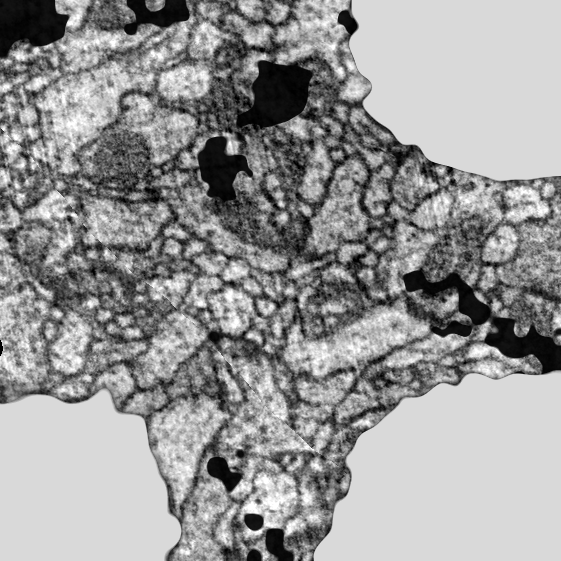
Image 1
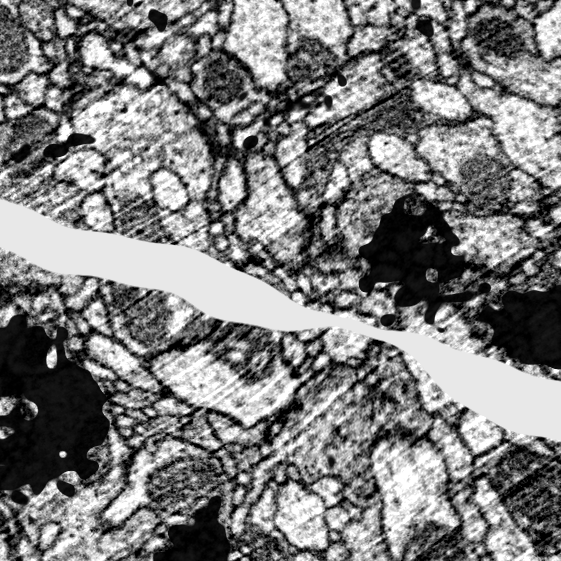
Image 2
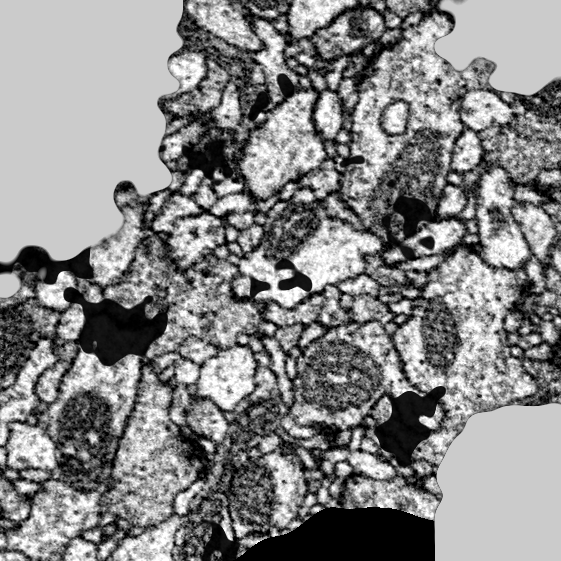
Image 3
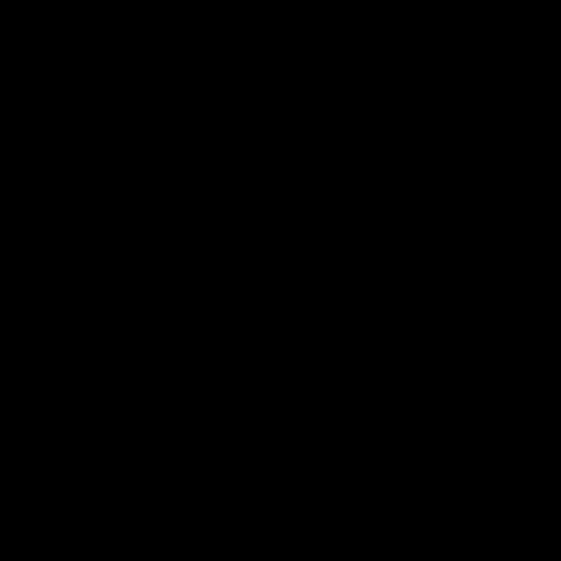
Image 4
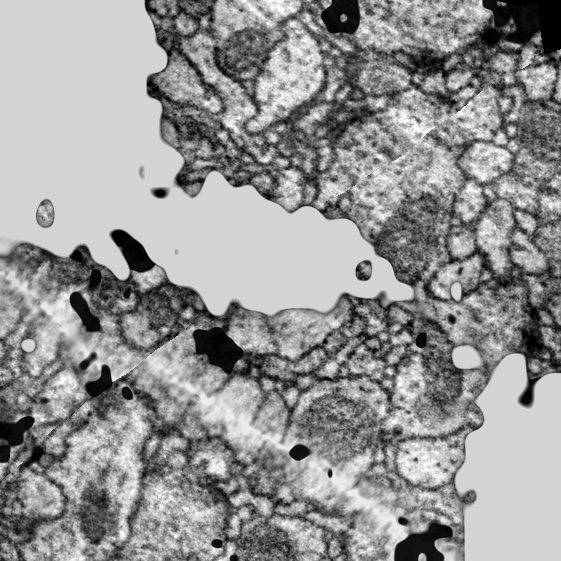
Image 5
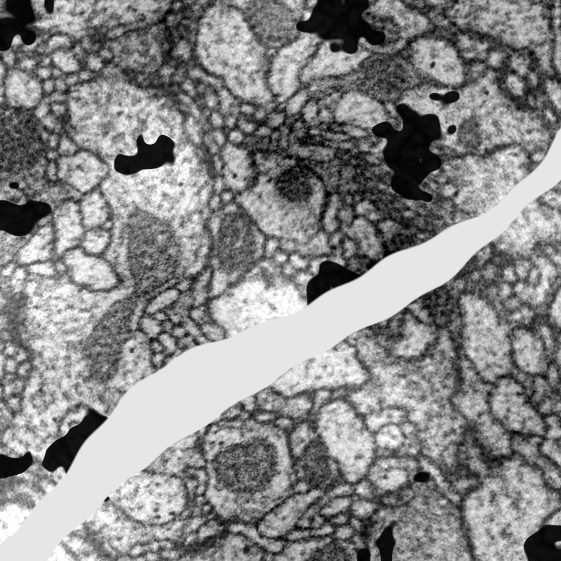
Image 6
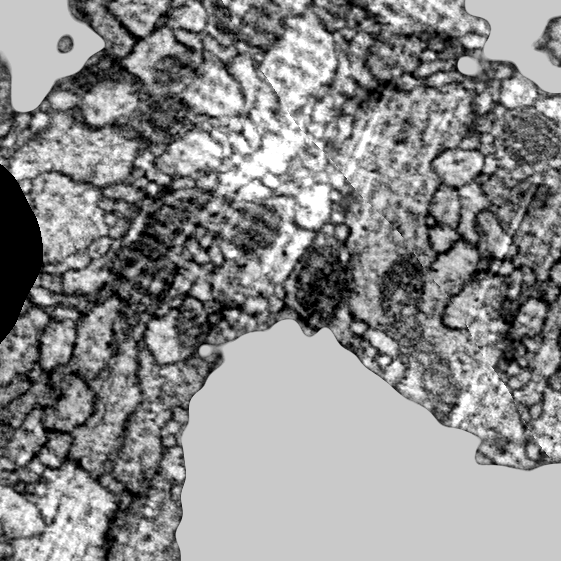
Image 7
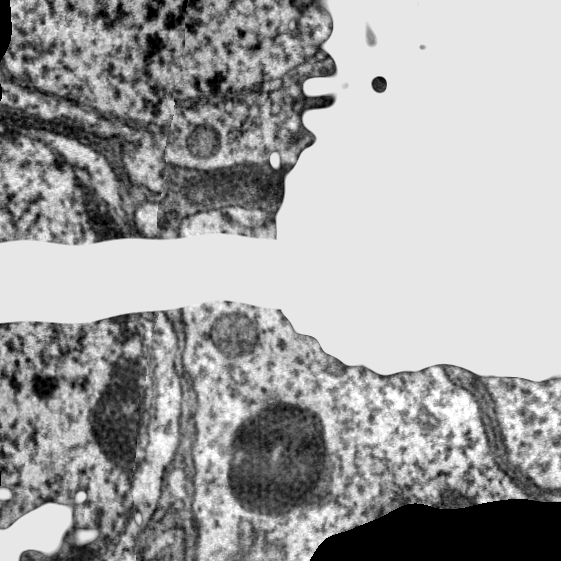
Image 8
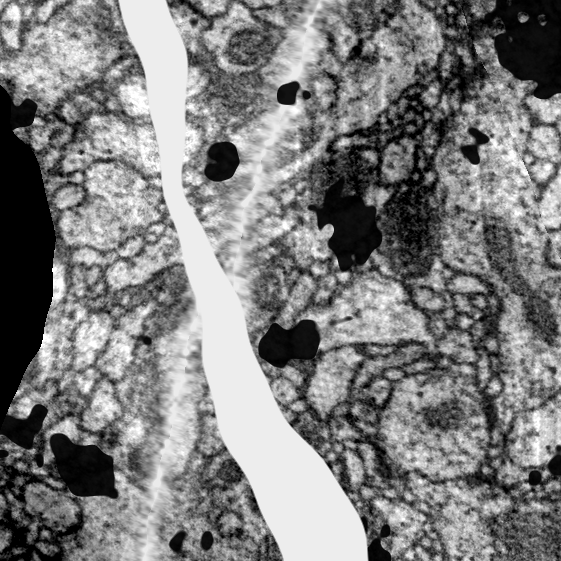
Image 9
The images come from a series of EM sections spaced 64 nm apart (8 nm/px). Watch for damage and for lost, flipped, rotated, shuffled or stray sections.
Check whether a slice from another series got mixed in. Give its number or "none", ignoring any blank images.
8

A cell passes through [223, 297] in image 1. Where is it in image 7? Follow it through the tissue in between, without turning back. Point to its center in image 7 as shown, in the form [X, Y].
[171, 340]

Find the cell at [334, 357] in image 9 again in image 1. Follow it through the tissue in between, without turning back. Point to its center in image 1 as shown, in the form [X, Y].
[275, 499]

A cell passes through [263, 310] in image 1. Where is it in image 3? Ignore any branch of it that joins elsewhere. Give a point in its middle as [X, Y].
[241, 221]

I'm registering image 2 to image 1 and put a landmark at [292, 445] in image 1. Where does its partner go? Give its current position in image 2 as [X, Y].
[292, 460]

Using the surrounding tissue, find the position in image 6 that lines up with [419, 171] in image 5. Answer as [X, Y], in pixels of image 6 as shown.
[142, 177]

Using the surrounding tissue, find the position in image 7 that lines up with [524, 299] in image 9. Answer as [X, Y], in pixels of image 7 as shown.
[422, 357]

